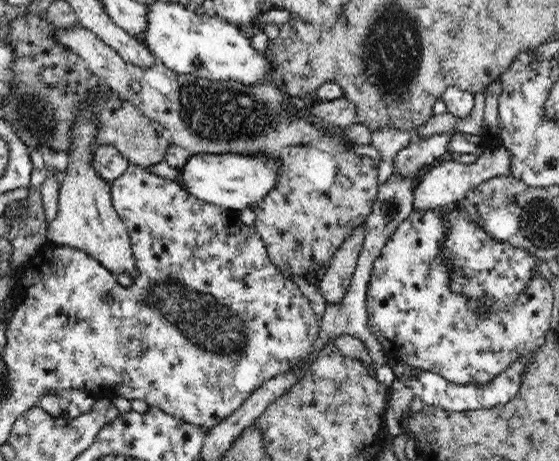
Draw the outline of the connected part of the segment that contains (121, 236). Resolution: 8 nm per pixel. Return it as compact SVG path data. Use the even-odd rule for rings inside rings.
M81 122L73 136L73 144L71 144L71 160L69 166L66 167L63 182L60 183L58 194L58 211L56 217L48 224L46 232L46 240L50 243L61 244L62 246L70 246L77 250L83 250L86 254L93 255L102 262L102 265L110 270L112 273L129 274L134 277L136 275L136 268L134 266L135 257L132 256L131 241L128 236L128 228L115 211L114 203L111 198L111 182L105 179L95 168L91 168L91 144L93 144L93 134L95 134L95 126L91 122Z

